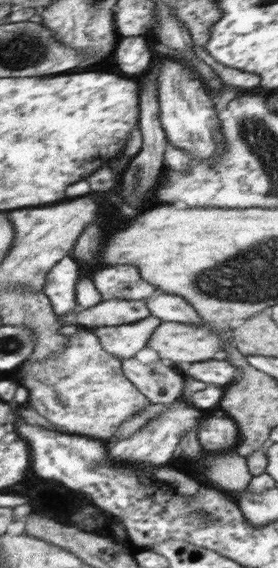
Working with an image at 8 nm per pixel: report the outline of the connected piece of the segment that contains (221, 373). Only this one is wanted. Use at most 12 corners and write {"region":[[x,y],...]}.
{"region":[[230,361],[184,366],[186,377],[226,385],[236,373]]}

